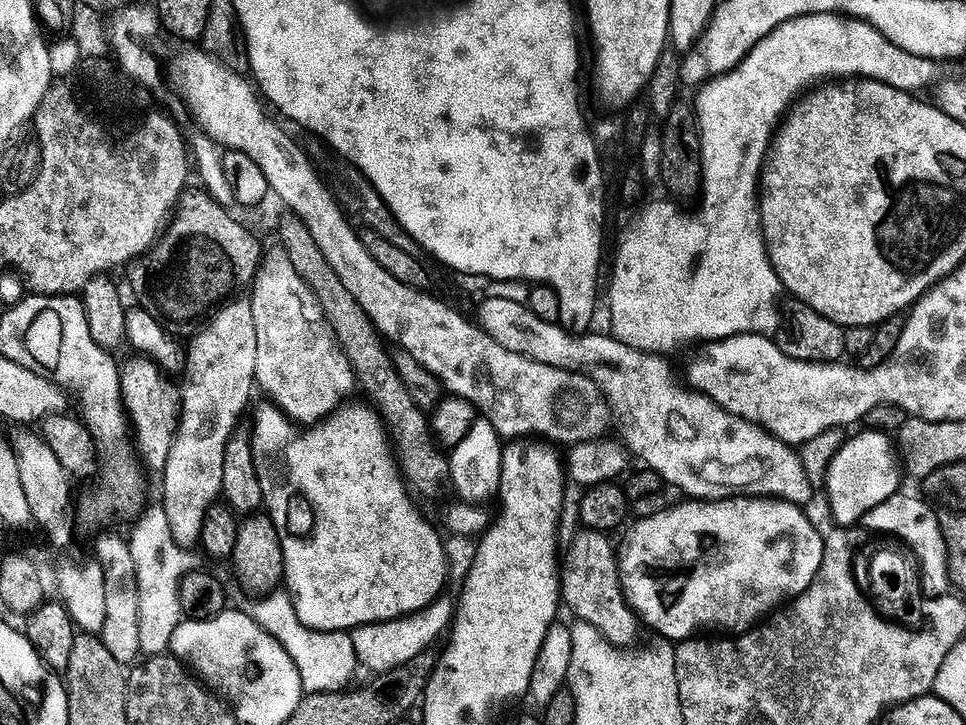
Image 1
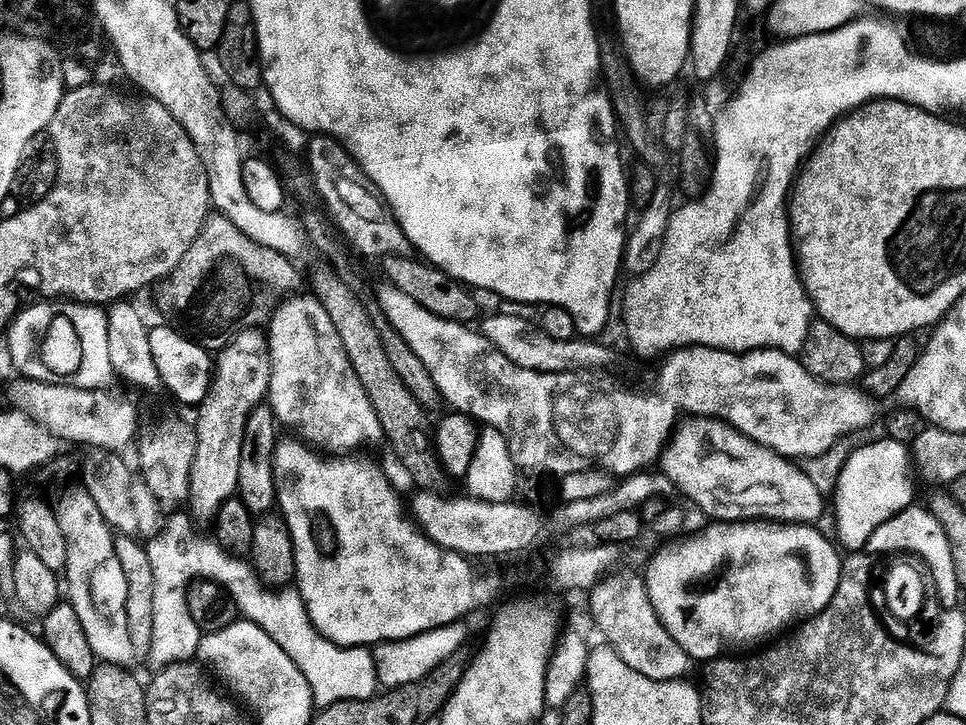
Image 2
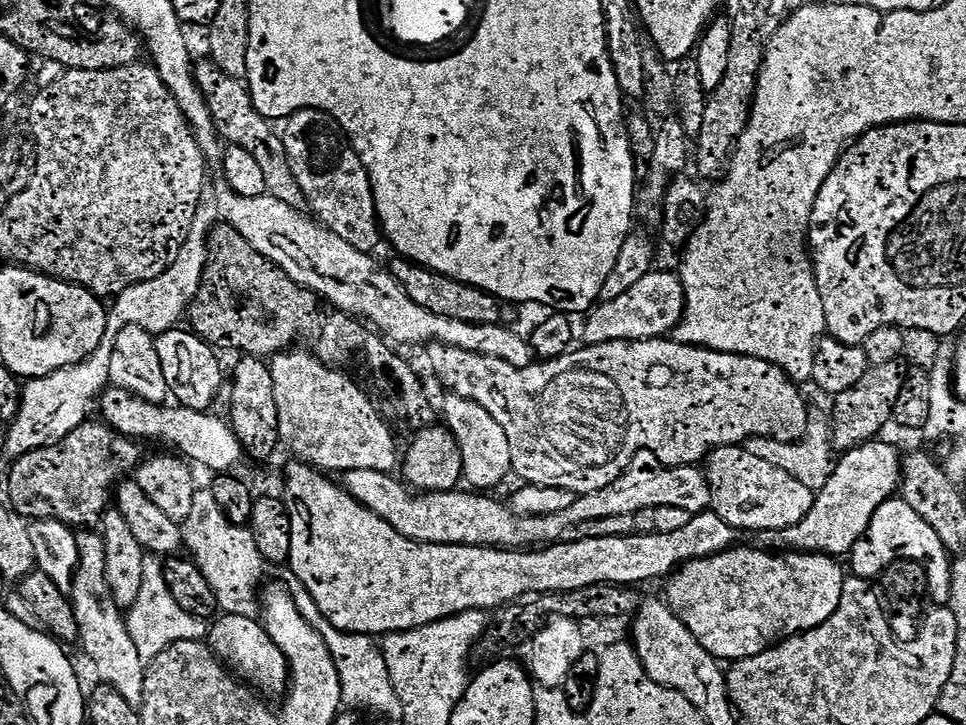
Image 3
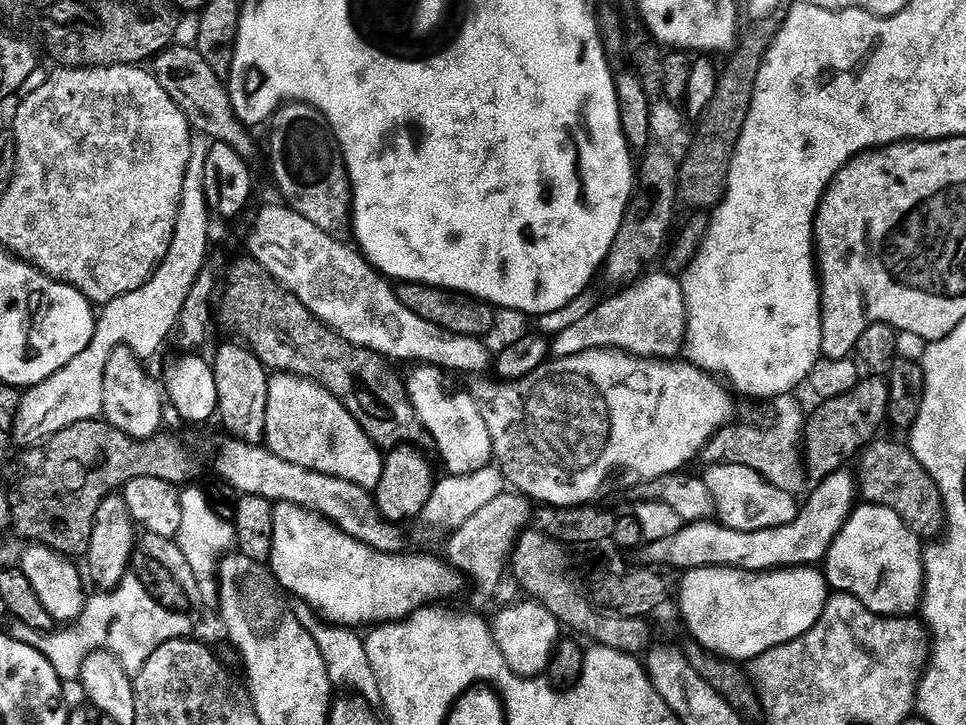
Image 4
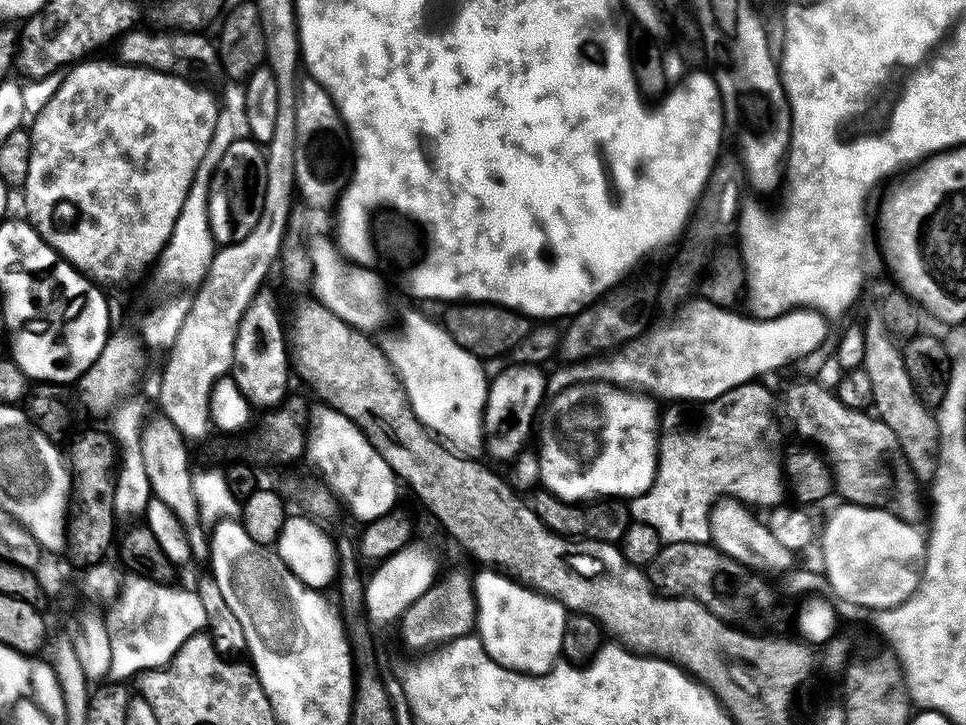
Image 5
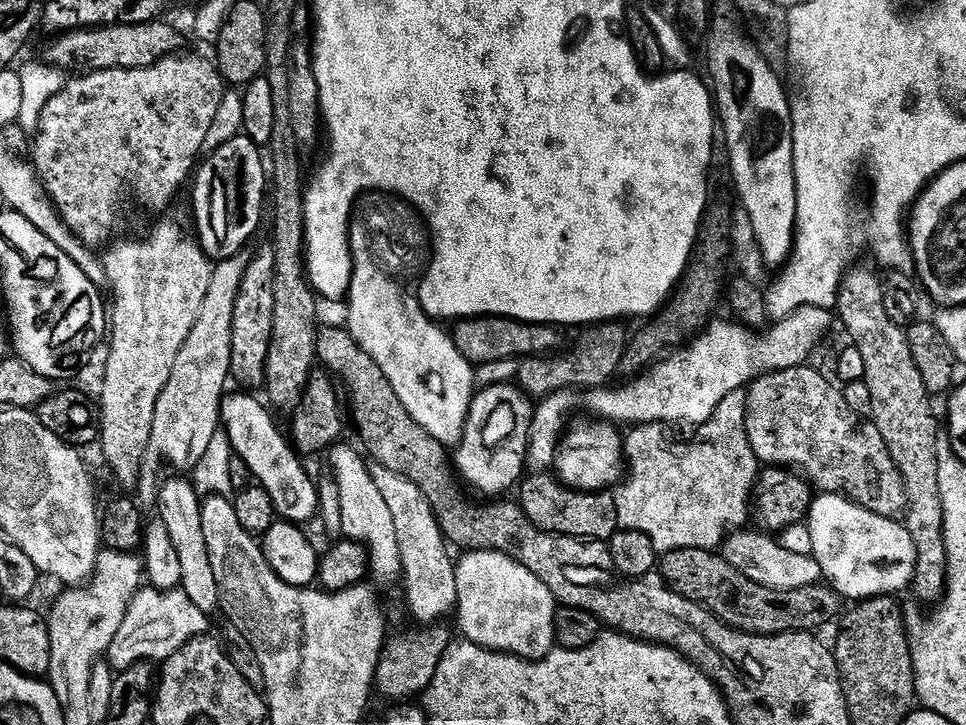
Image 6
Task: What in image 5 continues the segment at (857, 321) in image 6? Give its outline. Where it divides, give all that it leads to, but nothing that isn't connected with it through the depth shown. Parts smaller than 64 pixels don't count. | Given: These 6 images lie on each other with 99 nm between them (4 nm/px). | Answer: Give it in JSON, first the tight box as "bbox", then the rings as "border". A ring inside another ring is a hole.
{"bbox":[862,318,940,482],"border":[[[880,318],[867,322],[865,340],[865,360],[862,369],[870,376],[873,386],[873,400],[875,415],[894,434],[900,443],[900,449],[910,462],[921,481],[928,482],[933,479],[938,470],[940,461],[940,431],[936,425],[936,416],[933,409],[928,408],[918,398],[914,382],[906,370],[904,353],[884,328]]]}

